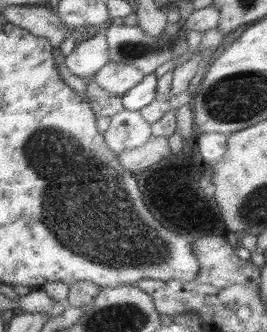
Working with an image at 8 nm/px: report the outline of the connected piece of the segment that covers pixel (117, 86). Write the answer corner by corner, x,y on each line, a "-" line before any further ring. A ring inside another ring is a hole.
109,61
91,78
109,95
121,97
127,89
131,89
137,84
143,76
144,73
135,66

